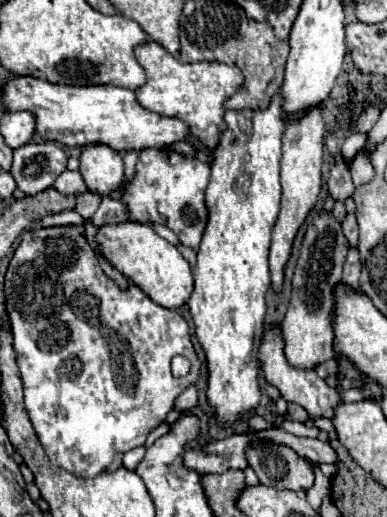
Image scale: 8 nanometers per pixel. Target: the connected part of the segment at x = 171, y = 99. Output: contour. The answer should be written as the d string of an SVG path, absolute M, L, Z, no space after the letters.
M155 40L137 46L135 58L147 74L147 82L137 90L137 102L161 116L183 120L191 128L193 136L197 136L207 148L215 148L219 134L225 130L223 102L243 84L241 70L221 62L181 64Z

